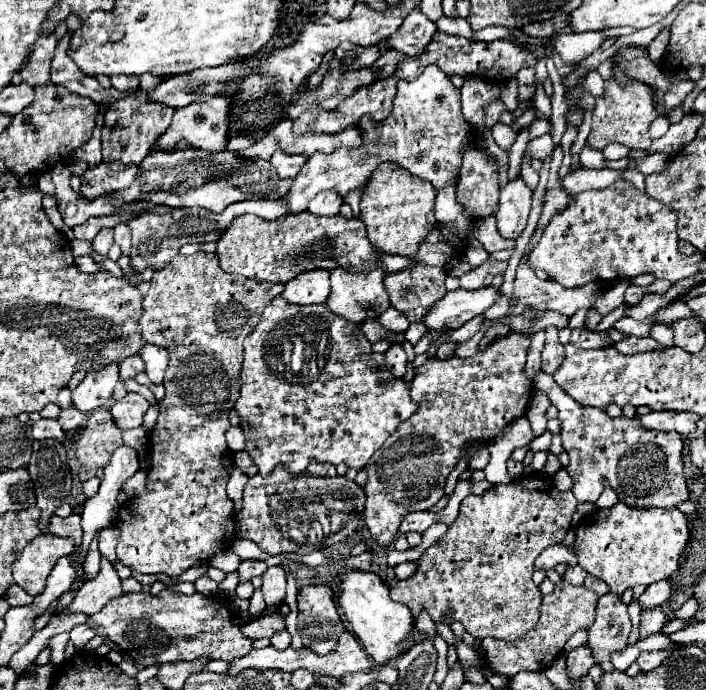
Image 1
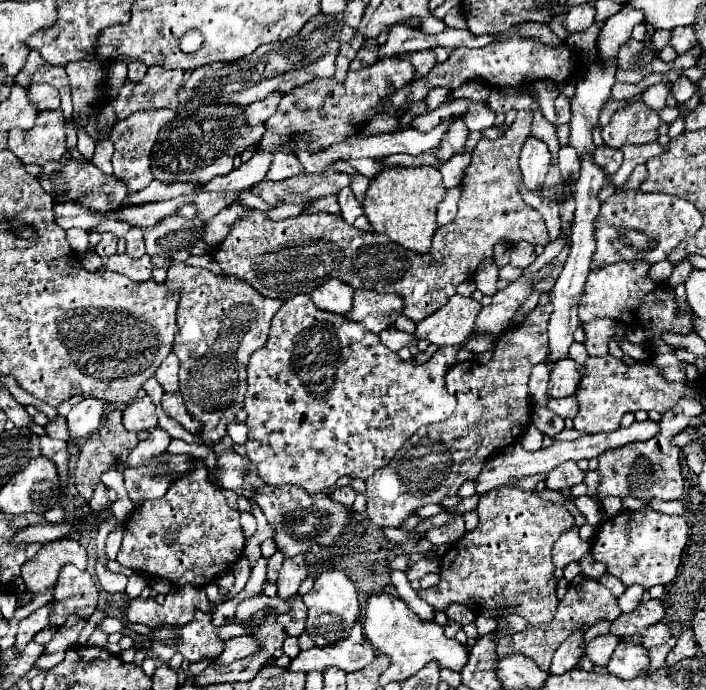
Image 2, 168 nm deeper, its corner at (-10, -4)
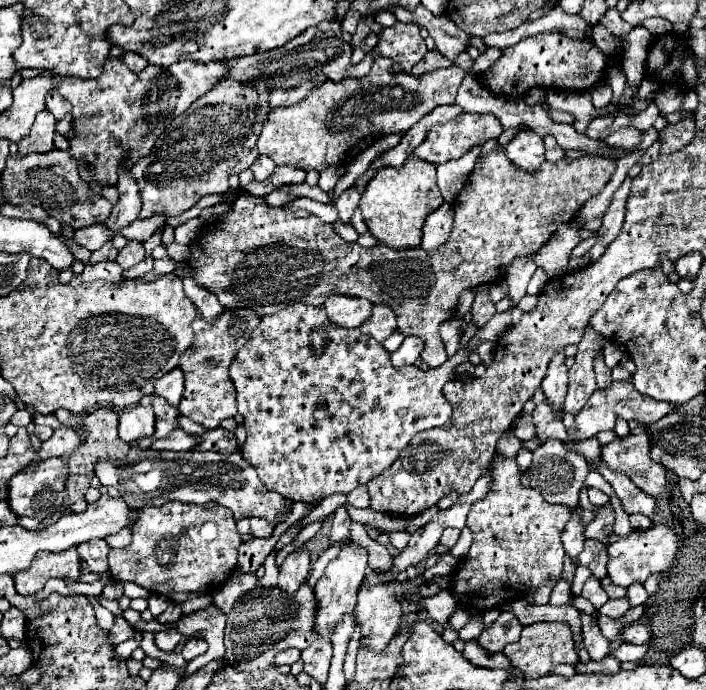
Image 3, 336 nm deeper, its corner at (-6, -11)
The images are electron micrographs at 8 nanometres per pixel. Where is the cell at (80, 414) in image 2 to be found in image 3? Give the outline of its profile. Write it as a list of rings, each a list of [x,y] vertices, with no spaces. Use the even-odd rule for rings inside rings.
[[[61,426],[53,432],[53,436],[49,440],[45,440],[41,444],[33,462],[43,462],[43,460],[53,458],[53,456],[69,456],[79,446],[79,440],[81,440],[79,432]]]

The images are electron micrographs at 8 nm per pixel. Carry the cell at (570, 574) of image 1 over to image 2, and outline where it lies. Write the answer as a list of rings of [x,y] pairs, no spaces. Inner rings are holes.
[[[585,555],[581,561],[581,575],[589,577],[589,579],[599,579],[605,573],[605,565],[593,561],[591,555]]]

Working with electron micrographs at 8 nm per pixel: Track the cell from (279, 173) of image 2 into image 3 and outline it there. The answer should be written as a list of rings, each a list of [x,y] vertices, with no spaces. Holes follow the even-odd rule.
[[[259,156],[259,158],[255,160],[255,164],[251,166],[251,170],[253,170],[253,178],[255,178],[257,182],[263,182],[263,180],[267,180],[267,178],[273,174],[275,162],[273,162],[271,158],[267,158],[267,156]]]

